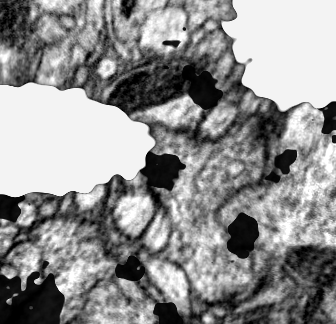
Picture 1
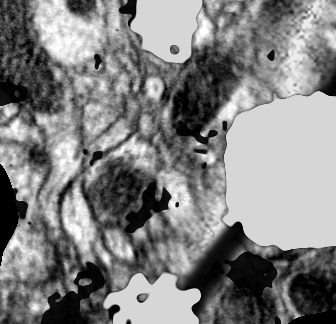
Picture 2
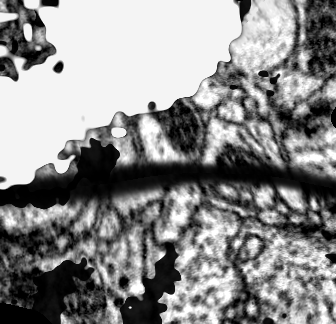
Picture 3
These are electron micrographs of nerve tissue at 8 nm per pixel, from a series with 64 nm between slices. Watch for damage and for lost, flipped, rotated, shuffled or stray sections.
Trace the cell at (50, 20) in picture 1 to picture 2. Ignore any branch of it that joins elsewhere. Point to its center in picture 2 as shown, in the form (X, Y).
(93, 87)

